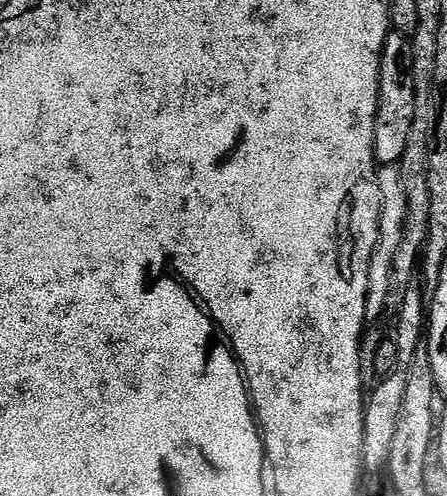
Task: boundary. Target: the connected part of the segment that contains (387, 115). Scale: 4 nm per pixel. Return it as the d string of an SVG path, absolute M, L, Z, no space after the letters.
M395 31L388 34L382 54L382 68L379 72L379 102L374 130L374 154L380 165L400 163L405 152L409 128L411 128L411 120L414 116L413 81L406 78L406 64L411 59L410 41L403 34Z

